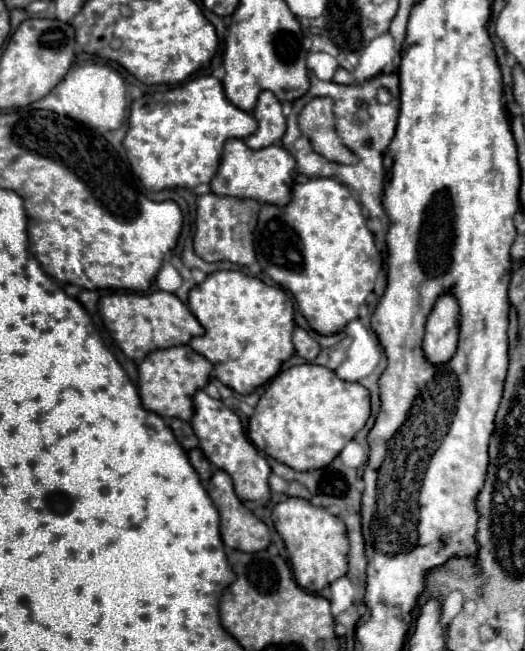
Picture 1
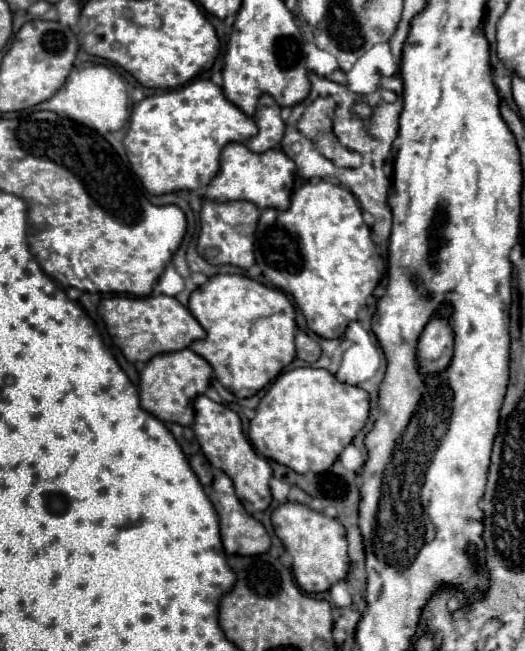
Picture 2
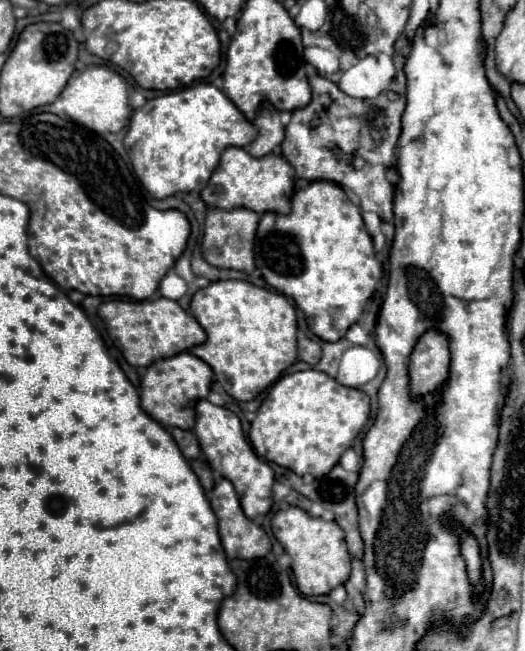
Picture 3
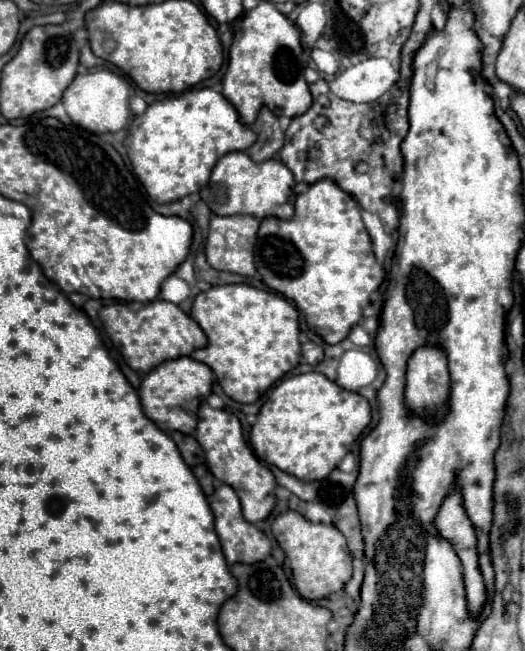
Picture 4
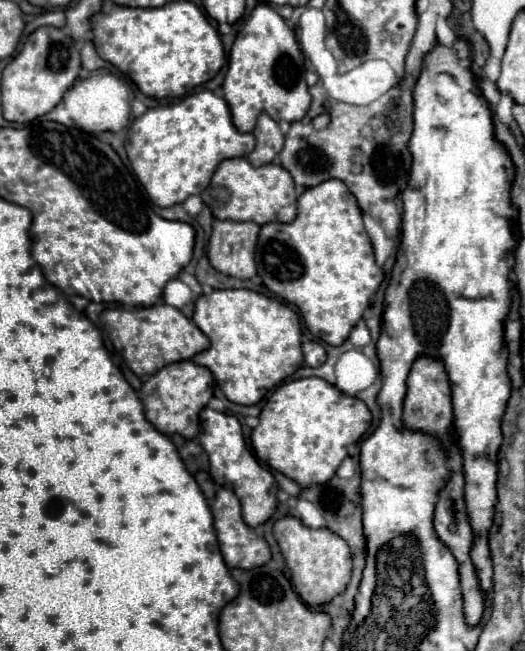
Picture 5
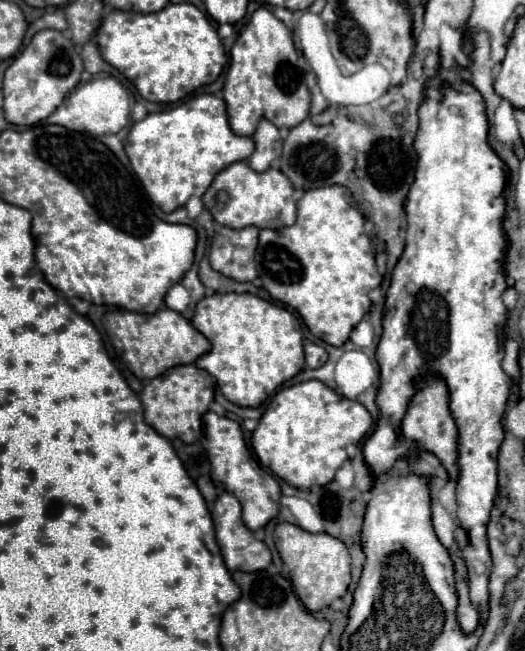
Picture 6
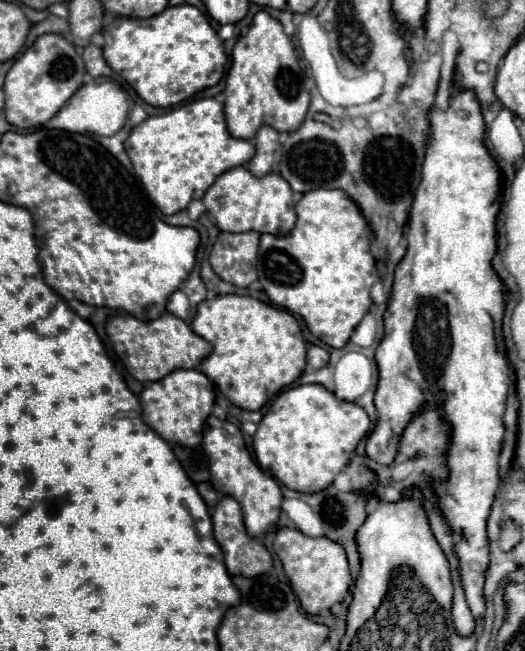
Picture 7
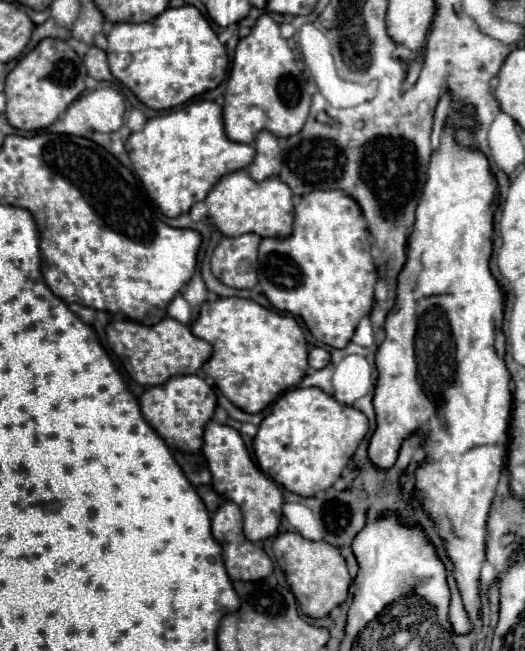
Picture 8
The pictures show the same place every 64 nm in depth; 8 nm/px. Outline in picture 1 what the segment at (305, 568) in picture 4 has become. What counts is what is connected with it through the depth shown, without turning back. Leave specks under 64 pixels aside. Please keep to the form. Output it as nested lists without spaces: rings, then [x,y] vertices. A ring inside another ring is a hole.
[[[286,498],[286,500],[278,502],[272,508],[272,522],[274,522],[278,534],[282,536],[284,544],[286,544],[294,578],[296,578],[296,582],[304,590],[308,590],[308,592],[320,592],[324,586],[328,586],[334,580],[346,576],[346,572],[348,572],[348,548],[350,548],[350,544],[348,544],[348,536],[346,536],[346,526],[344,526],[344,522],[338,516],[330,514],[322,506],[310,504],[304,498]]]

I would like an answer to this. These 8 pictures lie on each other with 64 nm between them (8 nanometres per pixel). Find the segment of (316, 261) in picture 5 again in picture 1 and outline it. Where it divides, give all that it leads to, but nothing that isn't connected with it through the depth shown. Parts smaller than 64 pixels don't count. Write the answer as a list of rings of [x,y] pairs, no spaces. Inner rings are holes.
[[[310,178],[302,184],[294,184],[290,204],[282,208],[264,204],[260,208],[256,226],[256,260],[274,282],[292,292],[308,326],[324,336],[344,330],[350,320],[358,318],[358,310],[372,292],[380,270],[378,250],[374,246],[374,236],[366,226],[366,218],[362,216],[362,206],[356,202],[348,186],[334,178]]]

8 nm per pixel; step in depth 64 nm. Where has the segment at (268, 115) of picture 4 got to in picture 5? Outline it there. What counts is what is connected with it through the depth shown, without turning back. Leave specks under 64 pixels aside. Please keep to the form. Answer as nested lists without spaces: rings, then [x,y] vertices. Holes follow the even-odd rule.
[[[262,112],[256,122],[254,136],[256,136],[256,146],[248,154],[248,160],[256,166],[274,162],[276,156],[280,154],[280,148],[284,146],[284,136],[278,128],[278,122],[274,122],[266,112]]]

